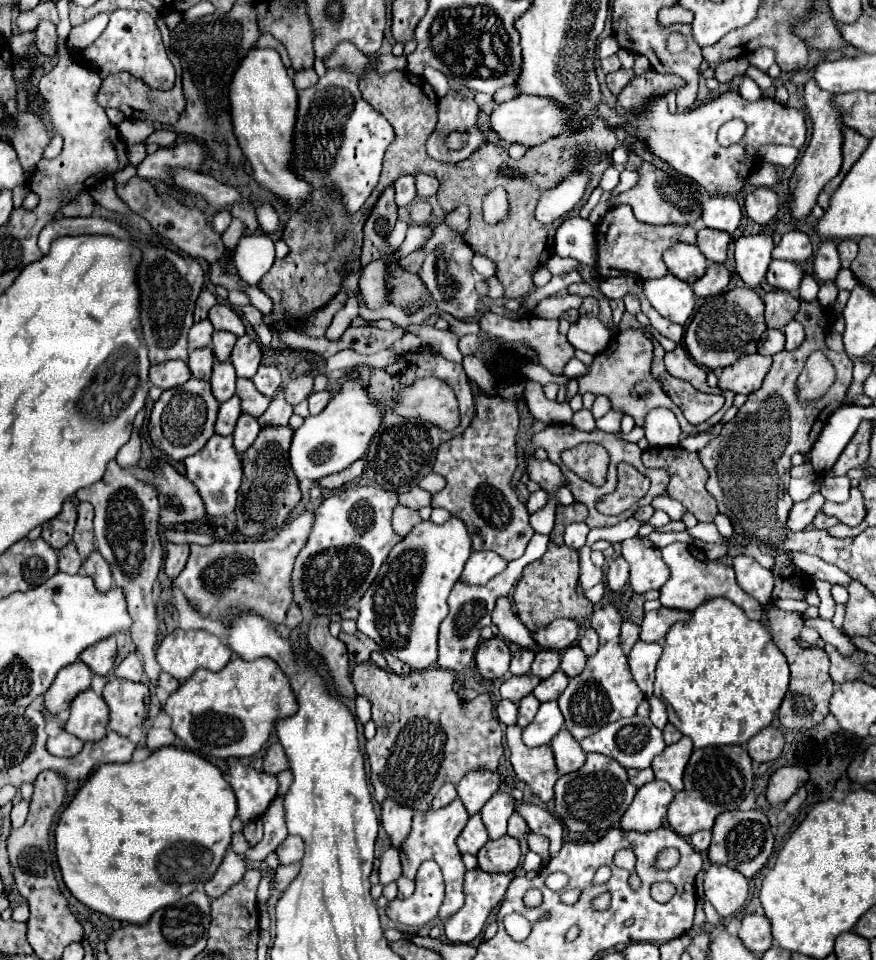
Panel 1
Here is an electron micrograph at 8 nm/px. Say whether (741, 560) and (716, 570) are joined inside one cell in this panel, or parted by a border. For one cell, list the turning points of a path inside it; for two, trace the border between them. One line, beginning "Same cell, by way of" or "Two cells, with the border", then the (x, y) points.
Two cells, with the border (731, 561), (738, 585), (749, 596), (752, 596), (753, 600), (758, 601), (766, 609)

